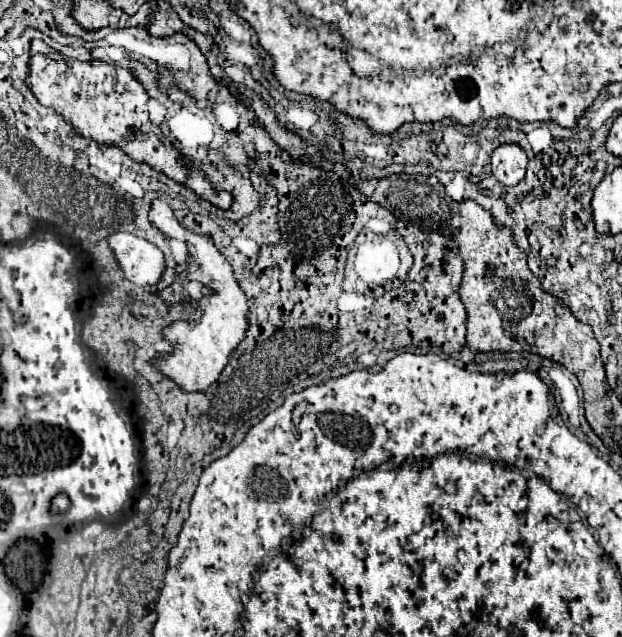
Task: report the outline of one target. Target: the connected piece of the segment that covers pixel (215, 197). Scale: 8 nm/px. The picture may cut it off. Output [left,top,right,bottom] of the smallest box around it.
[26,39,232,209]

